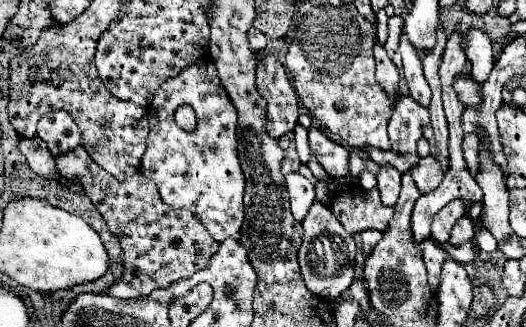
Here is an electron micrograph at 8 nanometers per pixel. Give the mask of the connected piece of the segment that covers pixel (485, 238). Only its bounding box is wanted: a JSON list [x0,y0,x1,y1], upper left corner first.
[473,219,498,253]

